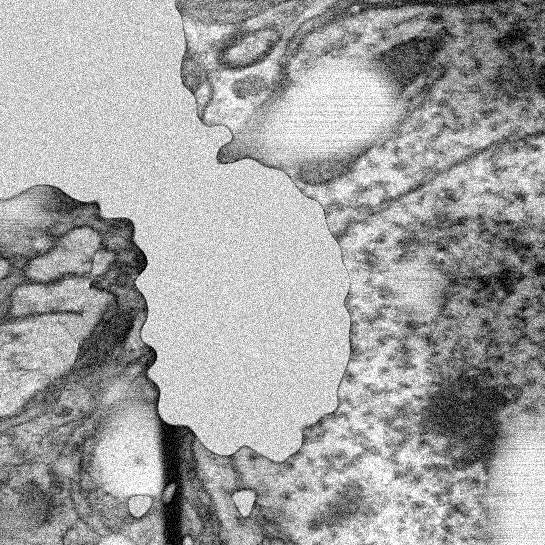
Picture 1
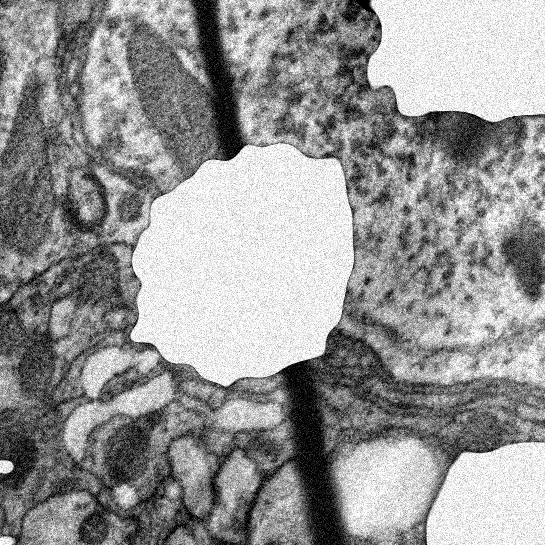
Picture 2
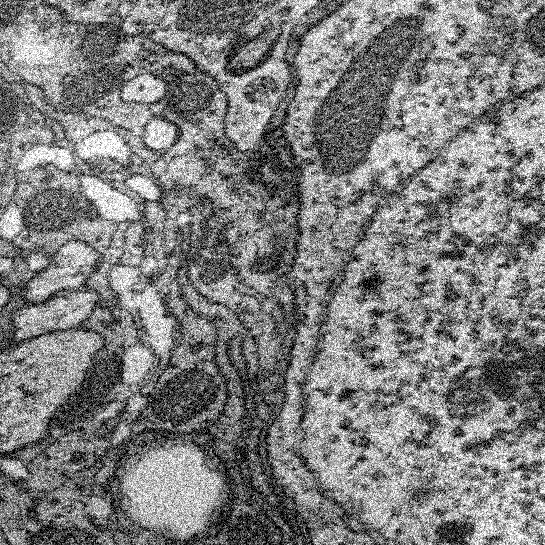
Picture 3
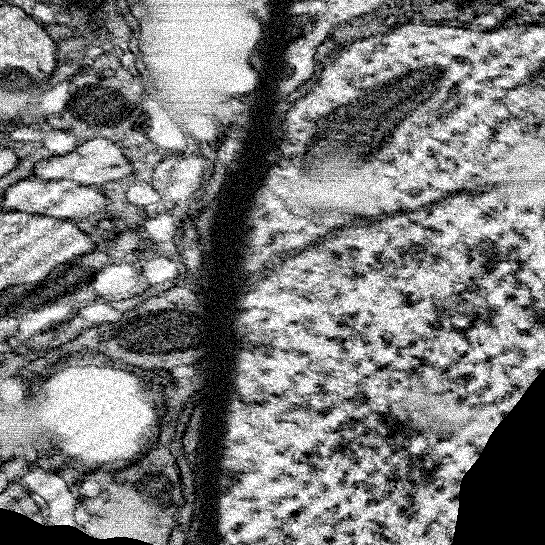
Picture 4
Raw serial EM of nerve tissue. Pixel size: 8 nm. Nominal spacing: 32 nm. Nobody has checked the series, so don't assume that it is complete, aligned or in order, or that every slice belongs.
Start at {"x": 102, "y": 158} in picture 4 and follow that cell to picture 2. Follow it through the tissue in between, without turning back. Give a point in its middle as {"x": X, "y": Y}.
{"x": 193, "y": 467}

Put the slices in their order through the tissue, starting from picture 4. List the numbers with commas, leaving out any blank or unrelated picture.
4, 3, 1, 2

